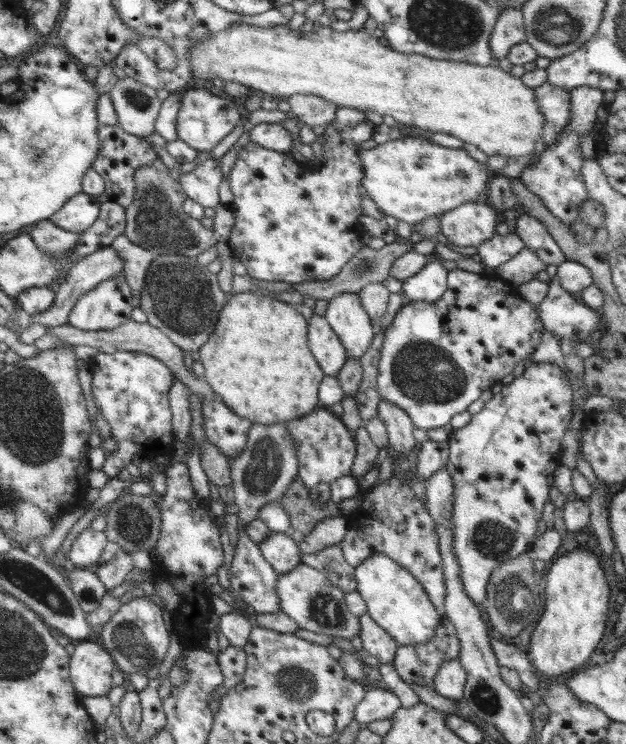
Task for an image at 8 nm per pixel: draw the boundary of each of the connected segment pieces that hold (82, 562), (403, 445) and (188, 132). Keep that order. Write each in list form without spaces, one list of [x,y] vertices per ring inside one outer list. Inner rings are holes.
[[[91,526],[82,530],[71,545],[69,559],[72,568],[92,568],[100,561],[100,554],[108,544],[105,531],[96,531]]]
[[[382,398],[379,400],[377,416],[385,424],[391,454],[405,459],[417,442],[412,435],[415,428],[412,419],[395,404]]]
[[[207,89],[180,90],[180,111],[176,118],[176,130],[179,140],[188,144],[196,151],[212,151],[234,127],[238,124],[243,114],[240,102],[232,102],[228,98],[220,98]]]

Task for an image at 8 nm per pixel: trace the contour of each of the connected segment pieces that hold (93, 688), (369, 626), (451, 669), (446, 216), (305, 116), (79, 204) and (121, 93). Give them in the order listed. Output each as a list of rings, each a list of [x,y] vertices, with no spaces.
[[[87,641],[74,643],[74,654],[69,660],[69,679],[79,695],[107,696],[112,690],[112,672],[115,662],[100,645]]]
[[[364,614],[357,622],[361,625],[360,639],[364,645],[364,651],[382,664],[393,662],[398,648],[396,642],[388,636],[388,632],[378,627],[368,614]]]
[[[456,658],[444,661],[439,666],[432,687],[438,694],[458,702],[463,699],[463,688],[466,681],[466,671]]]
[[[467,202],[440,215],[440,233],[456,246],[477,247],[497,234],[494,210],[489,202]]]
[[[302,94],[285,98],[285,101],[292,108],[291,113],[300,125],[326,126],[335,121],[336,110],[334,104],[320,96],[302,96]]]
[[[78,193],[68,199],[49,221],[64,231],[82,234],[98,219],[100,205],[96,197]]]
[[[128,75],[118,79],[109,92],[117,115],[117,125],[128,134],[148,138],[154,130],[161,102],[157,90],[138,83]]]

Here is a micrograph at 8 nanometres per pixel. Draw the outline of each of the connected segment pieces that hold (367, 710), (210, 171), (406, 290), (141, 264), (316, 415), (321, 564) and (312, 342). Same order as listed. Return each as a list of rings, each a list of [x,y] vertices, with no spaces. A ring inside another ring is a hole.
[[[368,688],[363,700],[357,705],[354,719],[362,726],[375,721],[391,719],[401,708],[401,702],[392,691]]]
[[[211,159],[197,165],[192,171],[180,173],[179,183],[187,198],[198,202],[204,208],[216,209],[222,205],[218,196],[218,187],[222,178],[221,168],[217,166],[215,159]]]
[[[431,257],[422,270],[404,280],[402,294],[408,303],[436,302],[447,289],[447,274],[440,258]]]
[[[124,235],[116,237],[111,247],[124,261],[123,272],[129,287],[132,289],[133,298],[138,303],[139,292],[143,287],[146,271],[155,254],[141,246],[132,244]]]
[[[316,408],[304,416],[289,420],[285,425],[292,435],[297,454],[297,476],[306,488],[314,488],[322,482],[330,484],[333,480],[351,474],[357,453],[354,433],[329,408]]]
[[[341,543],[328,546],[316,554],[301,554],[302,563],[316,568],[331,582],[344,592],[357,591],[358,583],[354,578],[354,567],[344,558]]]
[[[313,314],[308,321],[308,348],[314,354],[316,362],[324,375],[336,377],[347,359],[347,352],[330,328],[325,316]]]

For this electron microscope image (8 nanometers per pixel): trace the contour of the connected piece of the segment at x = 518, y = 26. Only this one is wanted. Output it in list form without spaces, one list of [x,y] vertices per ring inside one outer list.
[[[520,8],[506,9],[497,18],[489,45],[496,61],[506,58],[513,46],[526,38],[523,14]]]

